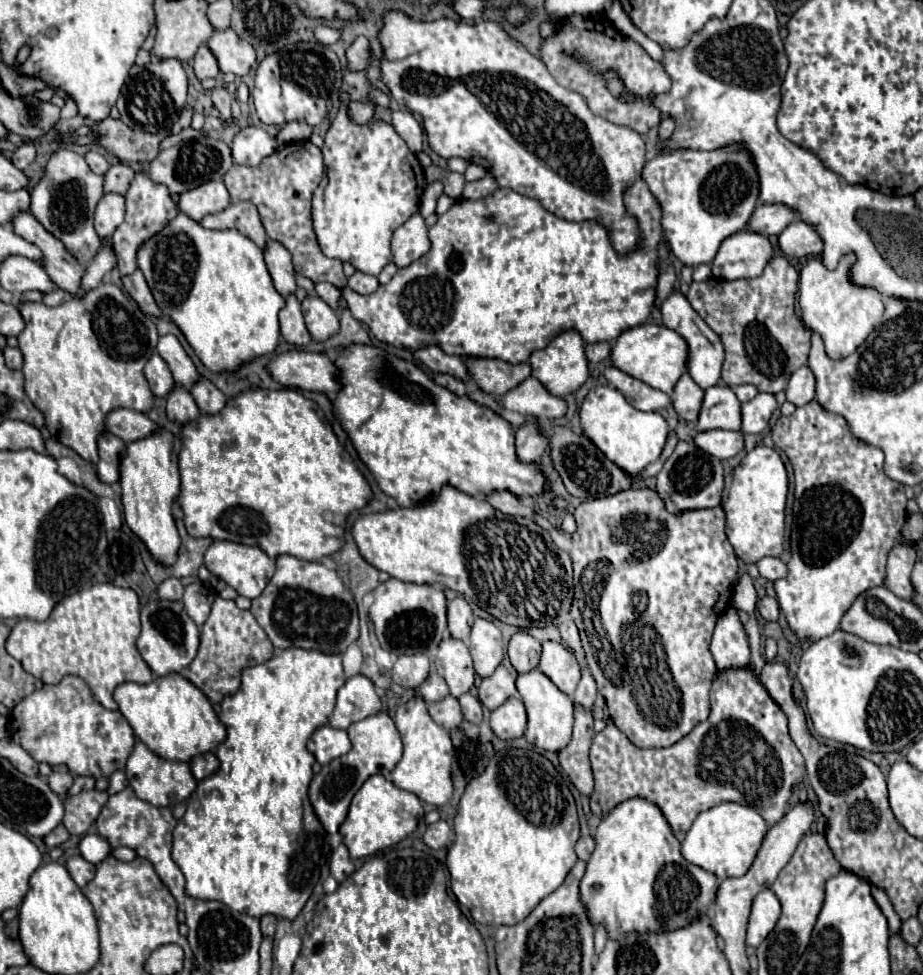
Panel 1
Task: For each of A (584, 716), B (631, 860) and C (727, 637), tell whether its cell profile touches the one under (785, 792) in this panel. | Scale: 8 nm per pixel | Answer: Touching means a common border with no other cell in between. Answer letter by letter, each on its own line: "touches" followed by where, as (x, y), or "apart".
A: touches (590, 765)
B: touches (650, 801)
C: touches (733, 667)

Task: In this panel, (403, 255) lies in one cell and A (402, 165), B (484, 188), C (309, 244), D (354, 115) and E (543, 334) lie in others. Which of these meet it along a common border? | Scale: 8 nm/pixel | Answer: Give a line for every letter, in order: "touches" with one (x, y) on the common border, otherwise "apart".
A: touches (394, 231)
B: apart
C: apart
D: apart
E: touches (421, 255)

